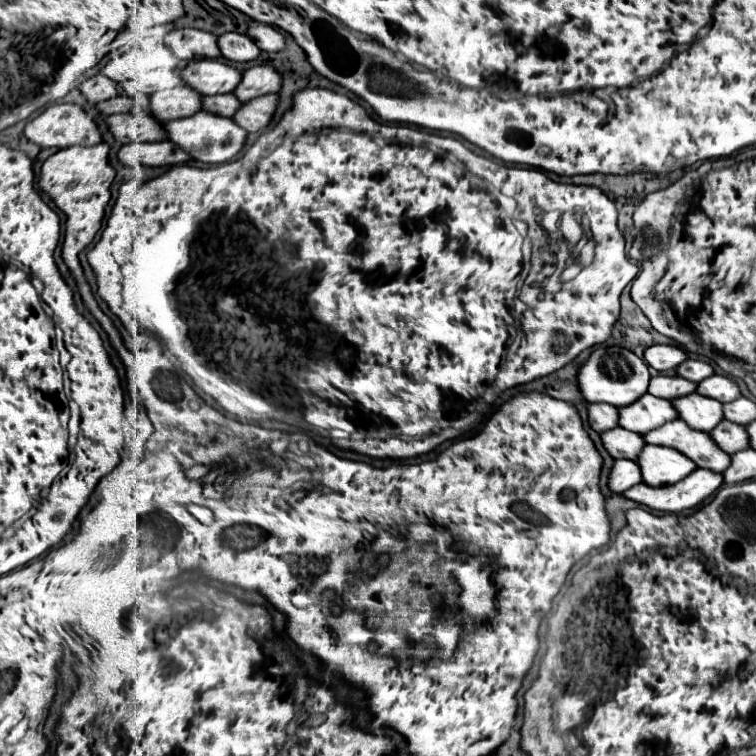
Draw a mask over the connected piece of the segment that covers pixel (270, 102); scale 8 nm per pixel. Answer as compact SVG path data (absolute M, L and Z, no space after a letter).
M263 95L259 99L247 101L235 113L235 121L249 133L263 131L271 123L273 113L277 111L277 101L279 101L279 95Z

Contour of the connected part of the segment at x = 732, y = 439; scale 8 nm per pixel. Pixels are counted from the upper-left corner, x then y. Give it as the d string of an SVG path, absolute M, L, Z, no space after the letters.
M723 419L713 431L711 431L711 437L715 439L715 443L727 451L729 455L741 451L743 447L749 447L747 445L747 427L743 425L735 425L733 421L727 421Z

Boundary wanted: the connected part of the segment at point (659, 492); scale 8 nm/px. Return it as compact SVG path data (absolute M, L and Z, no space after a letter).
M697 469L683 481L665 487L649 487L645 483L633 485L623 495L637 503L643 503L657 511L679 513L691 509L705 499L709 499L723 485L721 473L711 473L709 469Z

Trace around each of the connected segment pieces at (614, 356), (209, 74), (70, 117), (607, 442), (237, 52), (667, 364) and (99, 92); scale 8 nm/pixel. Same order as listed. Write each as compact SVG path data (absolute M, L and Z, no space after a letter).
M599 347L591 353L579 371L579 389L589 403L611 403L615 407L635 403L649 385L649 367L633 351L623 347Z
M217 59L193 61L183 71L183 79L187 81L187 85L197 89L201 95L231 93L231 89L239 85L239 77L243 77L239 69Z
M57 103L47 107L27 123L25 135L41 147L57 149L71 145L97 145L103 139L93 117L75 103Z
M623 427L601 433L601 439L613 459L637 459L639 451L647 445L641 433L631 433Z
M225 33L219 37L219 49L221 49L221 57L229 59L229 61L251 61L259 57L259 47L241 33Z
M653 345L645 349L645 361L657 371L677 369L687 359L687 353L675 345Z
M99 73L99 75L95 75L95 77L87 79L87 81L83 81L79 89L83 91L83 95L91 103L99 103L99 101L105 101L105 99L111 99L111 97L121 95L119 83L109 81L109 77L103 77L103 73Z

